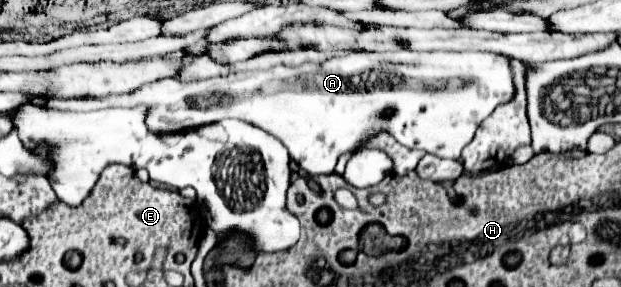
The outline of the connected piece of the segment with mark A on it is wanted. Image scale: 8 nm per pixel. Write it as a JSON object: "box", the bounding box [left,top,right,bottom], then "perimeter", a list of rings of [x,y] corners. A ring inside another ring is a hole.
{"box":[47,51,513,175],"perimeter":[[[395,51],[395,53],[349,53],[337,59],[325,59],[321,63],[305,63],[299,67],[273,67],[267,71],[239,71],[225,77],[211,77],[203,81],[183,83],[179,79],[163,79],[153,85],[145,85],[129,95],[111,95],[103,99],[85,97],[71,101],[49,101],[47,105],[63,111],[93,111],[103,107],[135,107],[139,103],[151,105],[147,125],[153,133],[175,133],[181,129],[193,129],[209,125],[227,117],[243,119],[257,125],[283,141],[291,159],[309,175],[329,175],[335,169],[339,155],[355,153],[377,137],[381,129],[391,133],[401,145],[409,149],[421,149],[437,157],[459,159],[463,147],[471,143],[477,127],[487,119],[493,109],[507,103],[513,97],[513,77],[509,57],[495,53],[449,53],[449,51]],[[393,107],[393,119],[383,119],[381,113]]]}

